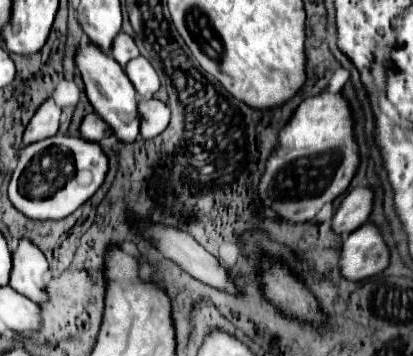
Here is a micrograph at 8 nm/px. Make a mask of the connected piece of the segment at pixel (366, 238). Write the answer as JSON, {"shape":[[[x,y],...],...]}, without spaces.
{"shape":[[[367,222],[347,236],[341,254],[341,274],[349,280],[379,274],[389,266],[389,256],[379,226]]]}

